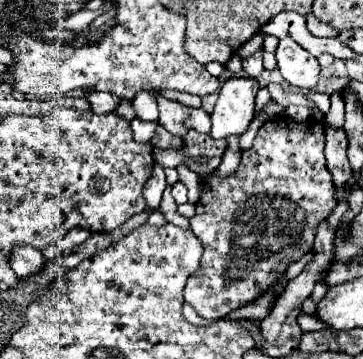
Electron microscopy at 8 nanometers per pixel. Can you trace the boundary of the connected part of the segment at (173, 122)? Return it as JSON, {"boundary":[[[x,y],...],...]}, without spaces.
{"boundary":[[[166,97],[158,99],[158,107],[160,107],[158,123],[166,127],[172,135],[184,137],[190,129],[196,129],[198,133],[210,133],[212,123],[210,115],[204,109],[194,109]]]}

